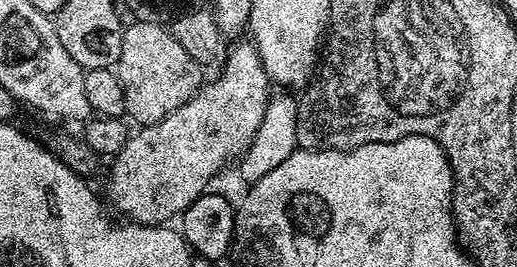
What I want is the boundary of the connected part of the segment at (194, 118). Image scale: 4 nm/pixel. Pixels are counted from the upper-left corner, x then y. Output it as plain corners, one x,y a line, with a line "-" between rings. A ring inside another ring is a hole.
238,41
236,43
238,46
230,54
228,51
224,55
225,67
214,82
206,81
196,96
187,100
183,108
175,108
171,116
150,126
140,127
129,137
123,149
118,154
112,155
113,167
109,170
109,183
105,186
104,197
118,215
138,222
141,226
160,226
168,223
184,214
185,209
199,195
210,189
209,181
224,168
228,158
237,160
244,154
259,128
260,121
263,120
263,112
267,112
271,83
259,60
257,47
252,41
243,41

